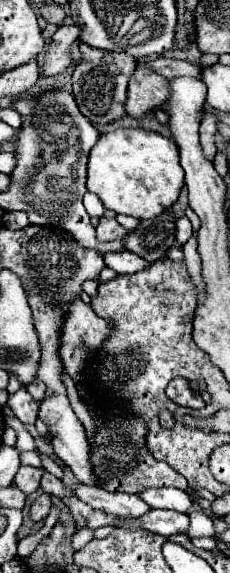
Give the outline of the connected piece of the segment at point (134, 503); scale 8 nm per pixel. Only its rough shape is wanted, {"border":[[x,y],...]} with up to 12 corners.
{"border":[[79,484],[75,494],[117,520],[151,510],[137,494],[111,494]]}

